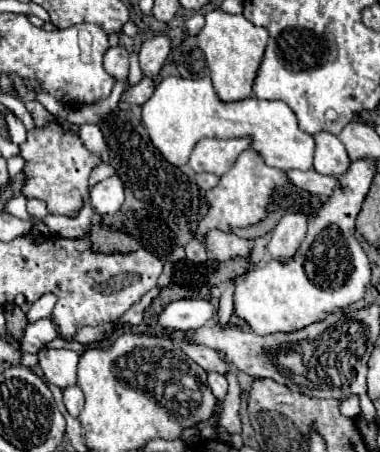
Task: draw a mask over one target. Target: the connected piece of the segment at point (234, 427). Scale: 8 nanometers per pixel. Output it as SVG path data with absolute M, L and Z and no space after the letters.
M227 375L227 381L229 381L229 395L225 397L225 407L221 411L221 421L219 423L227 431L241 433L241 421L239 421L239 395L241 395L241 389L239 389L239 383L237 383L235 375Z

